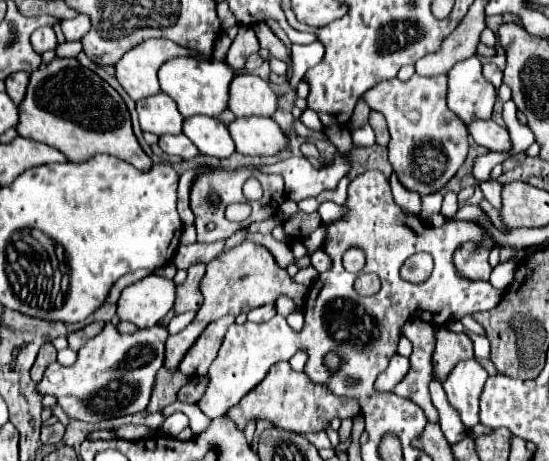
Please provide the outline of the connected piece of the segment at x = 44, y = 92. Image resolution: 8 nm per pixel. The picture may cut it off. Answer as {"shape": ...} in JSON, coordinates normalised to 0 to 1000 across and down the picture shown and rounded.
{"shape":[[[98,126],[91,139],[77,139],[66,156],[58,156],[47,217],[36,226],[36,265],[29,282],[44,299],[106,321],[128,351],[157,351],[175,334],[200,334],[240,356],[259,373],[270,373],[277,364],[277,347],[262,334],[259,317],[251,312],[240,286],[237,247],[219,204],[200,182],[193,182],[179,161],[146,143],[138,126]]]}

